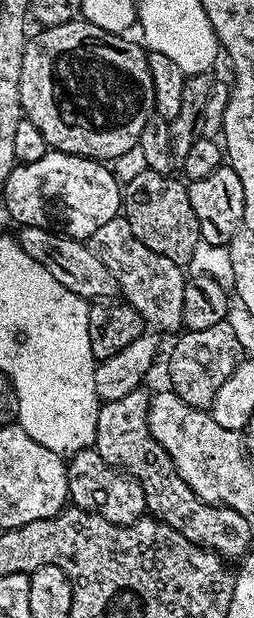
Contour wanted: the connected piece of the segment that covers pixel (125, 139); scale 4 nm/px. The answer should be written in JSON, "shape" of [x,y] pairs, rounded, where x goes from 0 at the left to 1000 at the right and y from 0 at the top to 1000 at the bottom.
{"shape":[[[307,28],[283,31],[276,37],[252,37],[248,40],[217,40],[213,44],[185,44],[161,49],[150,49],[150,57],[110,65],[98,71],[98,84],[83,92],[83,110],[75,112],[75,163],[83,165],[83,178],[91,181],[94,191],[122,196],[122,202],[138,202],[138,209],[154,209],[154,215],[169,215],[169,222],[185,230],[193,230],[197,239],[213,246],[236,248],[244,251],[307,251],[327,254],[339,261],[417,261],[413,257],[476,257],[508,243],[528,243],[539,238],[539,230],[547,222],[563,215],[563,202],[579,202],[587,188],[606,184],[610,175],[602,170],[602,139],[594,138],[594,112],[587,110],[587,92],[575,83],[575,78],[559,74],[551,68],[520,70],[516,65],[500,63],[488,55],[461,55],[453,52],[421,52],[413,47],[398,47],[386,40],[366,40],[339,34],[335,29]]]}

